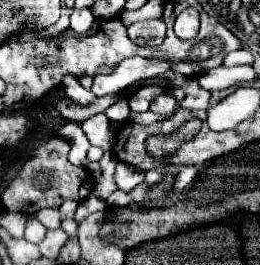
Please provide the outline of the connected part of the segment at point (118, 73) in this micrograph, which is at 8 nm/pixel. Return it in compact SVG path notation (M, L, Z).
M140 56L124 58L110 72L94 76L92 92L96 96L118 96L126 90L126 86L130 86L134 82L156 78L156 76L164 74L166 70L170 70L168 60L156 60L156 58L148 60L148 58L140 58Z

